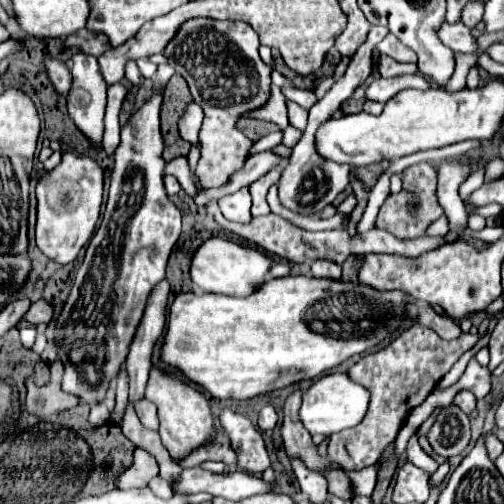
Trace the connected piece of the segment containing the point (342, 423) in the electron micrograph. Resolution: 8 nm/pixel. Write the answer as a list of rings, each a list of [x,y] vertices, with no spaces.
[[[325,374],[317,378],[315,384],[303,394],[301,420],[311,434],[331,436],[339,430],[357,426],[365,418],[369,398],[371,398],[369,394],[371,392],[367,388],[359,386],[359,382],[353,382],[347,374]]]

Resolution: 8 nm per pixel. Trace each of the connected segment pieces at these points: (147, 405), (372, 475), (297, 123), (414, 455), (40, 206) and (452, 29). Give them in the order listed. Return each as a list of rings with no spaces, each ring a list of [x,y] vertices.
[[[141,398],[139,402],[135,402],[135,412],[141,420],[141,424],[145,428],[151,428],[151,430],[159,430],[159,422],[157,422],[157,410],[155,410],[155,404],[153,402],[147,402],[147,398]]]
[[[377,464],[363,468],[363,472],[359,470],[359,472],[347,472],[347,474],[351,476],[355,496],[369,496],[373,492],[377,482]]]
[[[287,102],[287,108],[289,108],[289,124],[303,132],[307,126],[307,110],[295,102]]]
[[[413,434],[411,440],[409,440],[409,446],[407,446],[407,452],[405,452],[407,460],[417,466],[418,468],[426,471],[430,476],[437,470],[438,463],[430,456],[423,452],[423,448],[419,446],[417,442],[417,436]]]
[[[63,154],[61,162],[37,182],[37,246],[59,264],[69,264],[91,240],[103,198],[103,170],[87,156]]]
[[[443,24],[439,30],[439,38],[445,46],[449,46],[455,52],[473,54],[479,50],[477,38],[471,34],[471,30],[465,24]]]

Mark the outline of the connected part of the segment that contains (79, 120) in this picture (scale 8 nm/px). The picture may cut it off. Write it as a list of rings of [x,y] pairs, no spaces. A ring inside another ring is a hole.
[[[73,54],[73,84],[67,94],[67,112],[69,118],[75,122],[79,132],[95,146],[101,148],[101,138],[103,138],[103,114],[105,114],[105,88],[107,84],[103,82],[103,76],[99,74],[99,62],[95,56],[85,56],[85,54]]]

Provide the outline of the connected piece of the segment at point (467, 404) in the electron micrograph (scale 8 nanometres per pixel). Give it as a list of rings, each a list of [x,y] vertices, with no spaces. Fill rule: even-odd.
[[[461,390],[461,392],[457,392],[457,394],[455,394],[453,404],[455,404],[455,406],[459,406],[465,414],[471,414],[471,412],[475,410],[477,398],[475,398],[475,394],[473,394],[473,392],[469,392],[469,390]]]

